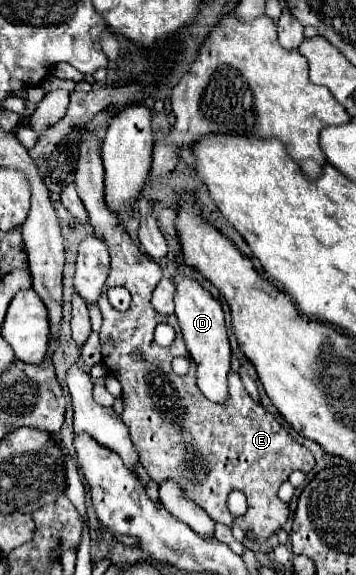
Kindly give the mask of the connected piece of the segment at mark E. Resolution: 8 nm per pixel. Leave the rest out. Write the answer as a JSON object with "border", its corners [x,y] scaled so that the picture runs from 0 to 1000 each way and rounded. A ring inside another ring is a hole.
{"border":[[[258,235],[230,238],[230,252],[225,252],[225,273],[219,273],[219,301],[213,301],[213,329],[219,339],[253,374],[253,388],[264,391],[264,405],[275,405],[275,412],[287,412],[303,426],[315,457],[309,457],[309,478],[292,492],[292,506],[275,520],[275,534],[287,541],[287,572],[281,572],[281,593],[287,593],[287,628],[303,638],[303,645],[337,663],[343,670],[343,697],[348,697],[348,715],[343,715],[343,732],[365,750],[365,763],[371,774],[382,777],[388,798],[399,805],[399,812],[416,819],[416,826],[438,837],[455,840],[461,833],[489,833],[539,871],[551,871],[590,899],[596,906],[629,910],[629,913],[669,913],[680,923],[708,923],[719,937],[753,937],[764,927],[775,927],[815,899],[815,882],[809,875],[781,868],[781,847],[809,833],[809,826],[820,819],[876,819],[882,812],[882,795],[876,788],[848,777],[781,732],[775,725],[736,708],[730,701],[719,701],[685,677],[680,659],[663,645],[646,645],[640,652],[640,697],[635,701],[596,701],[573,690],[573,683],[556,677],[551,670],[551,635],[545,628],[534,628],[534,645],[517,656],[500,656],[483,649],[483,624],[489,621],[528,621],[522,610],[522,597],[511,590],[506,569],[500,569],[500,555],[494,548],[449,548],[427,537],[421,530],[421,510],[433,506],[433,499],[444,496],[444,489],[455,485],[455,468],[438,454],[427,454],[410,440],[399,440],[354,409],[348,391],[331,391],[331,384],[320,384],[320,377],[309,377],[309,367],[298,363],[292,353],[292,290],[287,290],[287,277],[281,277],[281,256],[275,256],[275,242]],[[309,499],[354,499],[371,513],[371,527],[360,534],[360,541],[326,541],[298,517],[298,503]],[[466,558],[494,572],[494,593],[478,603],[449,603],[433,593],[433,569]],[[399,607],[404,610],[404,624],[399,628],[371,628],[371,610]],[[674,850],[691,868],[697,868],[697,889],[674,899],[657,899],[640,889],[640,861],[646,854]]]}

